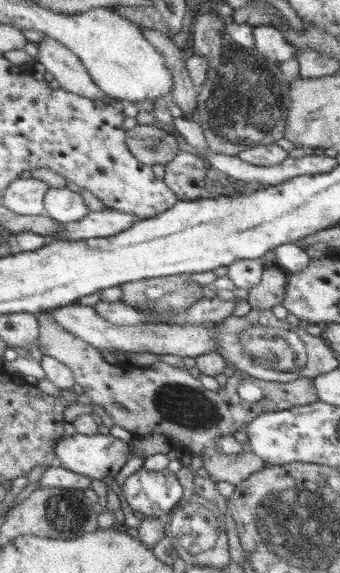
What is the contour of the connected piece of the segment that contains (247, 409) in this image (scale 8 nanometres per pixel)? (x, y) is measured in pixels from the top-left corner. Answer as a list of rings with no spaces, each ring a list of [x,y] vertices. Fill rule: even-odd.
[[[48,311],[35,315],[39,324],[39,350],[70,368],[75,382],[84,388],[84,394],[92,400],[91,404],[102,406],[113,418],[114,425],[125,428],[135,438],[161,434],[176,450],[183,448],[193,456],[201,456],[209,478],[215,483],[230,482],[236,486],[266,466],[254,453],[235,456],[219,451],[217,444],[221,436],[233,435],[240,428],[245,428],[261,412],[286,410],[319,400],[313,380],[305,375],[290,382],[276,382],[254,378],[236,369],[236,376],[242,376],[242,380],[232,375],[232,378],[227,378],[230,380],[230,392],[225,387],[215,392],[205,389],[200,379],[192,376],[185,367],[168,365],[164,361],[145,367],[133,363],[119,364],[119,361],[109,363],[97,348],[59,327]],[[246,379],[262,389],[262,399],[249,402],[238,395],[236,386]]]

